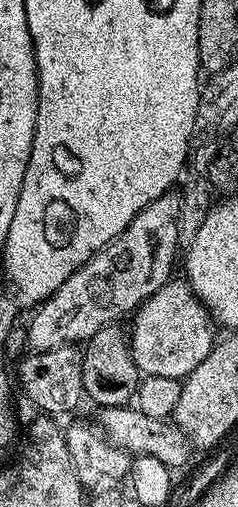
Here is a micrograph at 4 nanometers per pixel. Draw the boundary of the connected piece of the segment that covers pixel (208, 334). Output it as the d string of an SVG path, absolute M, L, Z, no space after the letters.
M170 280L158 292L151 294L131 315L130 349L141 375L170 376L185 379L211 352L214 345L214 323L200 297L187 281Z

